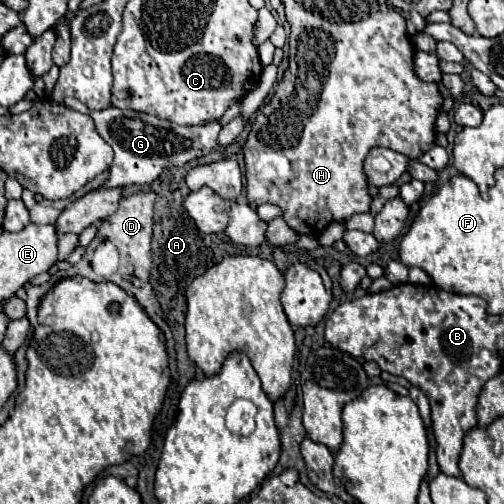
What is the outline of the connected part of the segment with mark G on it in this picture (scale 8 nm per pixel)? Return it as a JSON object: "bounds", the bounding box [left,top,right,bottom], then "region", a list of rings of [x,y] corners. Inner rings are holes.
{"bounds":[89,107,221,187],"region":[[[109,107],[103,111],[89,113],[95,121],[99,135],[113,147],[115,159],[109,167],[111,177],[105,187],[123,187],[123,185],[145,185],[155,181],[163,169],[181,167],[193,159],[199,159],[217,147],[217,135],[221,131],[217,121],[211,121],[201,127],[181,127],[169,121],[163,121],[155,115]]]}

